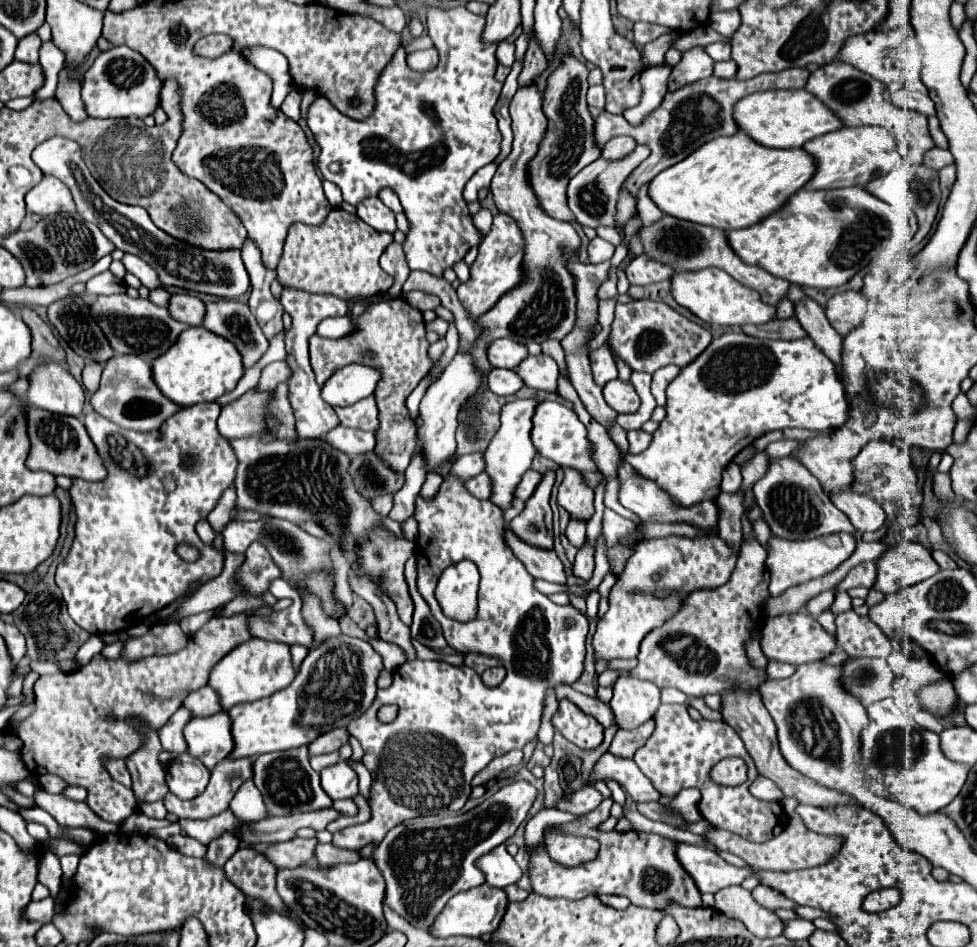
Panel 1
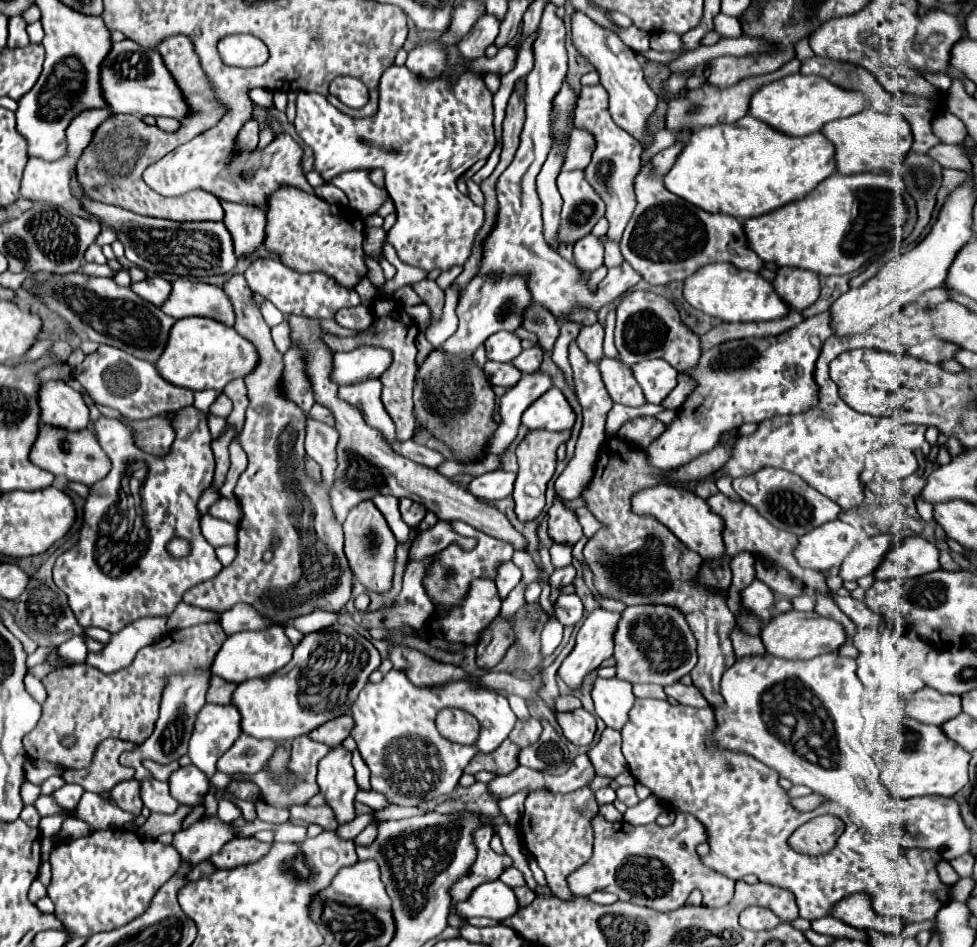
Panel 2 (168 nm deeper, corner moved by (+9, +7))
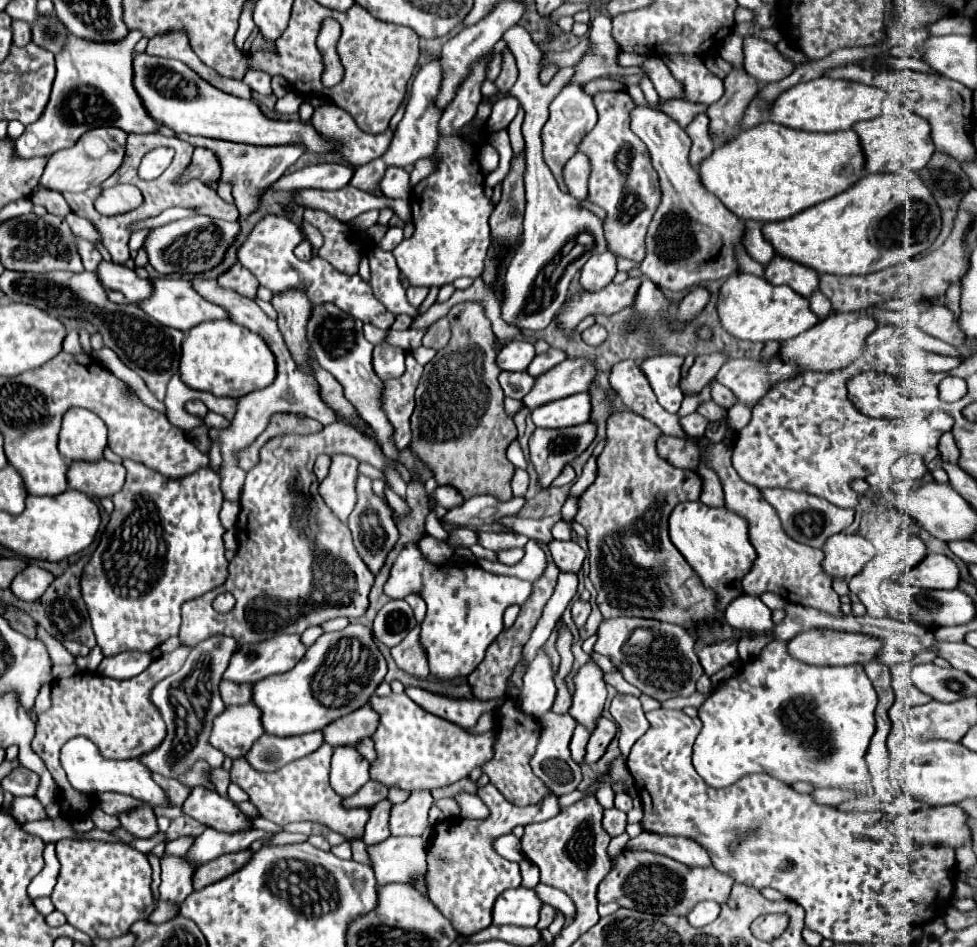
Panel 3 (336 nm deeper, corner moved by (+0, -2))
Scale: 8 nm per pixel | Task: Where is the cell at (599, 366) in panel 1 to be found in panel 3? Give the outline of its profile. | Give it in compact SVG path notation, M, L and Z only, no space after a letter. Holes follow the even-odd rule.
M593 325L593 327L589 327L587 331L583 331L583 341L587 343L587 345L591 345L591 347L599 347L605 339L607 339L607 331L605 331L605 327L601 327L601 325Z

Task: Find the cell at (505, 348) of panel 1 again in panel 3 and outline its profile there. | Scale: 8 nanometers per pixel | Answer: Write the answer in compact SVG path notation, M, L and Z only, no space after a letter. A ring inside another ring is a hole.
M509 341L497 353L497 365L503 371L525 371L531 359L535 357L535 349L529 341Z

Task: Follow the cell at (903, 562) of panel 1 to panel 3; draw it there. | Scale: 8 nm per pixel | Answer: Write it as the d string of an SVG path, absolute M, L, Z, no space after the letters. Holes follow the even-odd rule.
M929 553L919 565L905 571L897 581L923 589L953 589L959 581L959 569L947 555Z

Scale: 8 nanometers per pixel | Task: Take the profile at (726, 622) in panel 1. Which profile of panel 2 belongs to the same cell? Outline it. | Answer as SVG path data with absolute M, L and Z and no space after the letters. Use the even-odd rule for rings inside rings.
M630 606L616 626L614 658L616 678L632 684L668 686L696 666L696 640L680 610L670 606Z

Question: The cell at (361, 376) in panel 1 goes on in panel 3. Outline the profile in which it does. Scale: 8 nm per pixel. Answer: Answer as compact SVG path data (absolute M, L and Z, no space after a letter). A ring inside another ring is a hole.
M387 343L375 345L373 349L373 371L381 381L401 377L405 371L405 351Z

